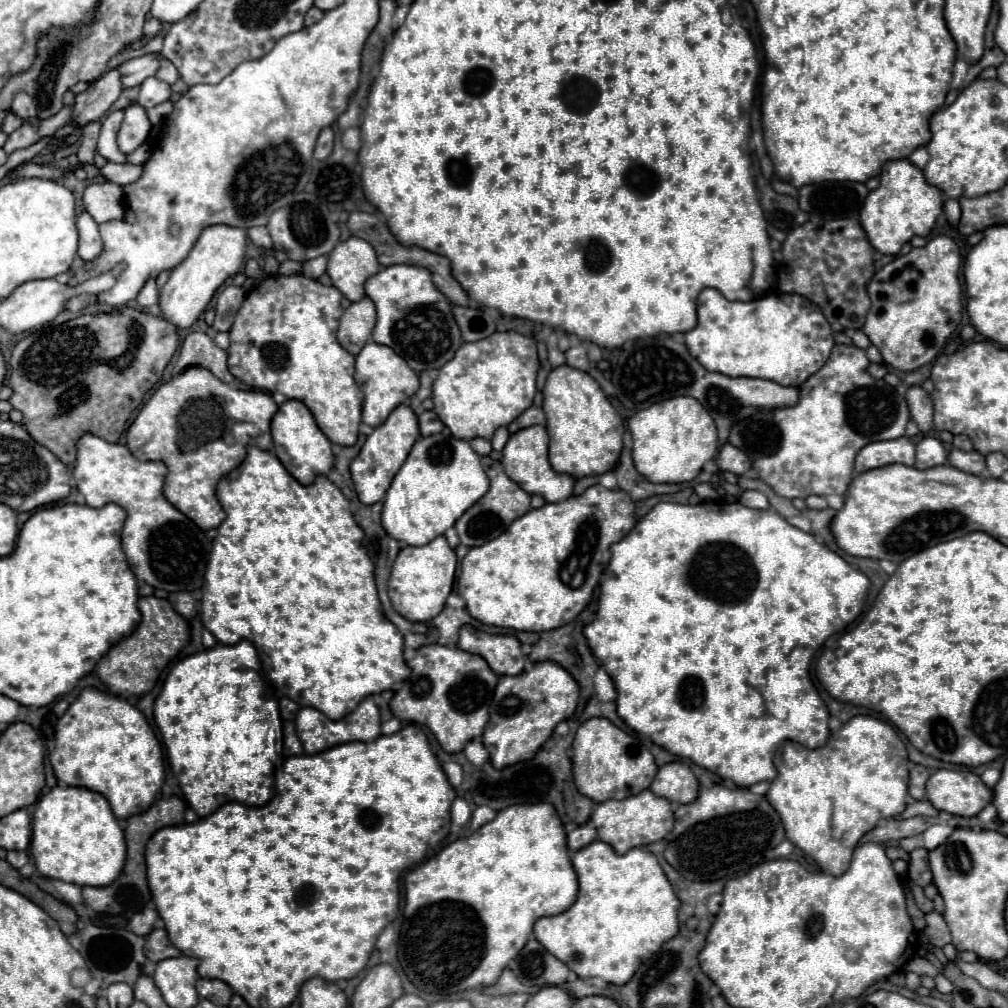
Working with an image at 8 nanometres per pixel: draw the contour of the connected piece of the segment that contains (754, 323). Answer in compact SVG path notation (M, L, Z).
M706 288L698 296L698 326L686 336L686 346L710 372L750 376L802 386L818 372L832 348L832 328L820 308L800 294L768 294L750 302L730 302L718 290Z

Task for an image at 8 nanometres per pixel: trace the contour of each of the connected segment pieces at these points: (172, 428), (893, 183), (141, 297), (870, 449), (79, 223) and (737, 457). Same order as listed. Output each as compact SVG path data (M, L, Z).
M192 366L170 382L162 384L152 398L144 404L136 420L126 432L126 444L138 460L160 460L168 466L168 476L164 482L166 500L186 514L202 530L218 528L226 518L222 506L216 500L216 484L222 476L234 470L246 458L246 446L258 446L262 450L272 448L270 420L276 414L278 406L268 392L262 390L240 390L218 380L210 370Z
M890 160L882 166L880 186L868 194L862 206L860 224L874 250L882 254L898 254L912 236L928 236L940 214L942 192L924 180L922 170L908 160Z
M150 278L150 280L144 284L144 288L140 290L140 294L138 294L136 300L138 300L138 304L140 304L142 308L148 308L148 306L156 304L158 298L160 298L160 290L158 290L158 286L156 286L156 278Z
M906 436L894 438L894 440L870 442L858 452L854 472L860 474L864 470L872 470L878 466L894 464L894 462L904 466L914 466L914 460L916 460L916 446Z
M82 212L76 218L76 228L80 234L78 256L82 260L94 260L102 252L102 238L98 232L98 224L94 222L94 218L88 212Z
M726 444L726 446L720 450L716 462L718 462L720 470L728 470L728 472L734 472L734 474L738 474L738 476L746 474L746 472L752 468L750 458L748 458L742 450L738 450L736 446L732 446L732 444Z

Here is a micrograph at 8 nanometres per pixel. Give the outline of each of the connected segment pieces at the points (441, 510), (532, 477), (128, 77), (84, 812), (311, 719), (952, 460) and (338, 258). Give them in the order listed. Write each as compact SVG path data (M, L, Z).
M444 434L420 438L386 492L382 526L392 538L408 546L424 546L452 528L454 522L486 494L486 486L488 478L482 472L480 456L466 440Z
M530 426L512 434L502 450L502 466L508 478L522 486L522 490L528 494L538 494L546 502L562 502L572 494L574 478L554 472L548 462L548 432L544 426Z
M152 54L128 60L120 66L120 76L122 76L122 88L134 88L140 86L146 78L154 76L154 70L158 68L158 58Z
M58 784L36 802L30 856L40 874L78 886L108 886L122 872L124 832L108 800L94 790Z
M364 698L354 712L344 716L342 720L328 720L316 708L300 708L296 716L296 732L304 744L306 754L318 754L324 748L344 744L344 742L372 742L380 736L380 714L372 698Z
M952 450L948 454L948 464L962 470L962 472L968 472L968 474L982 474L986 470L986 458L972 450L972 452L964 452L964 450Z
M356 236L340 242L328 258L328 276L350 302L364 298L364 282L378 270L380 264L374 248Z

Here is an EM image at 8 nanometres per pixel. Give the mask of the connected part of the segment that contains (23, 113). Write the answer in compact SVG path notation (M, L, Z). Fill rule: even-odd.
M16 94L14 102L12 102L12 112L22 120L38 118L38 108L34 106L34 100L28 94Z

